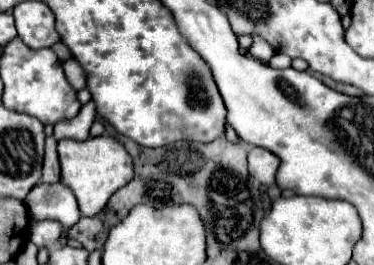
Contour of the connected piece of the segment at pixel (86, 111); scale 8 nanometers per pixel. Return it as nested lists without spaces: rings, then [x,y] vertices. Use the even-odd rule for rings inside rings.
[[[89,101],[89,103],[85,103],[81,107],[77,117],[55,123],[55,137],[57,137],[57,141],[65,139],[65,137],[71,137],[71,139],[77,139],[77,141],[85,141],[89,137],[89,129],[91,129],[91,123],[95,121],[95,115],[97,115],[95,103]]]

